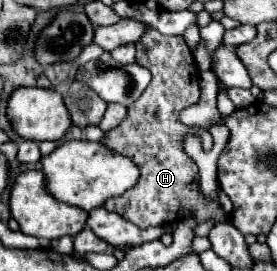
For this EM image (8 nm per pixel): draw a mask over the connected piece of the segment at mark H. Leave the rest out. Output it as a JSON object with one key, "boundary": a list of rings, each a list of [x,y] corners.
{"boundary":[[[148,27],[136,43],[136,63],[152,73],[152,81],[140,95],[140,99],[128,107],[122,125],[106,133],[102,145],[130,157],[140,169],[140,181],[124,195],[110,199],[106,203],[106,209],[118,213],[138,229],[172,225],[184,219],[186,213],[194,213],[200,221],[206,221],[210,217],[214,217],[218,223],[226,221],[226,213],[222,211],[220,203],[202,201],[198,167],[182,147],[176,147],[176,141],[182,143],[184,135],[188,135],[190,131],[178,121],[178,113],[184,107],[194,105],[200,97],[198,67],[194,63],[192,51],[182,37],[160,35],[160,31]]]}

